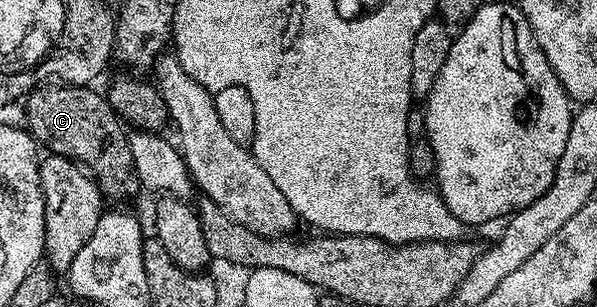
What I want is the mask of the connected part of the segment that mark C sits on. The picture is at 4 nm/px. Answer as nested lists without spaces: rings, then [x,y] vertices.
[[[57,83],[55,86],[41,86],[26,97],[28,108],[32,111],[30,131],[41,145],[48,147],[49,153],[66,156],[83,166],[94,177],[105,201],[128,200],[135,192],[141,191],[140,179],[134,170],[134,154],[130,154],[129,133],[124,132],[125,125],[117,116],[107,95],[95,92],[92,86],[73,86]]]

